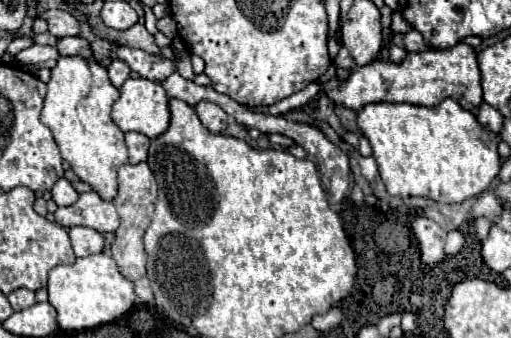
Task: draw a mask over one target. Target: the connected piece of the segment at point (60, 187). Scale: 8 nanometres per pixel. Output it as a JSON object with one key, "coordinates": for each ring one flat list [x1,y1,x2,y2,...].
{"coordinates":[[60,177,56,181,56,185,52,187,52,199,56,201,58,207,66,207,66,205,72,205,78,199,78,193,66,177]]}

